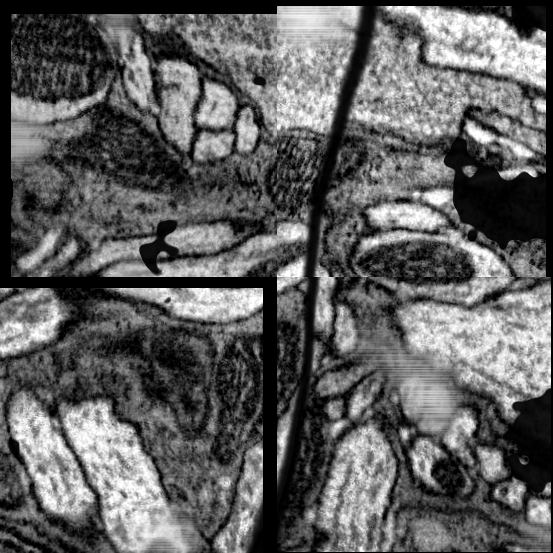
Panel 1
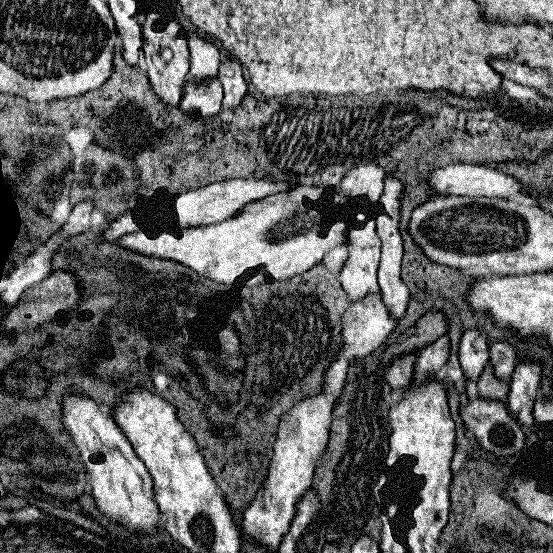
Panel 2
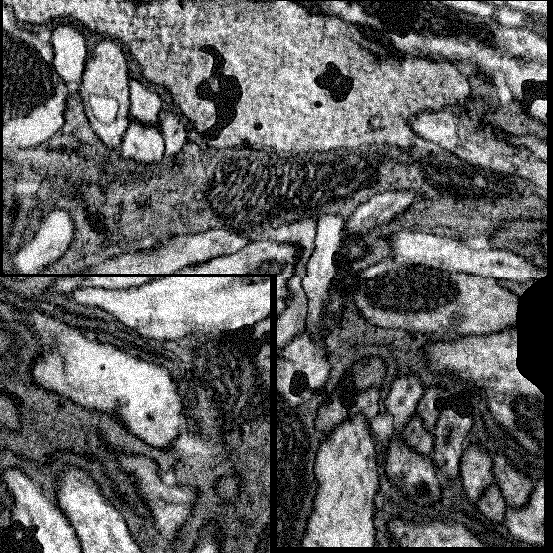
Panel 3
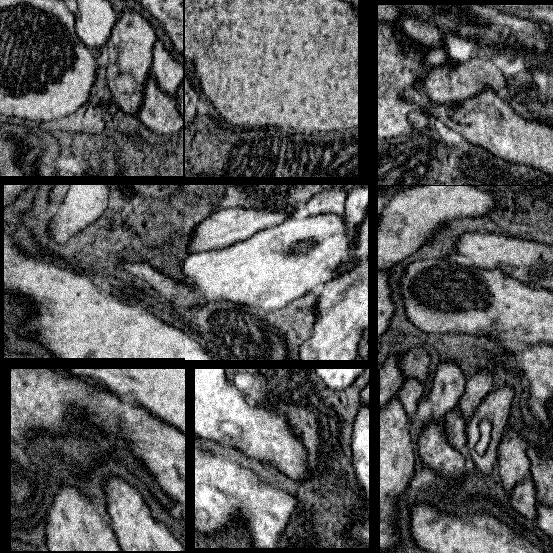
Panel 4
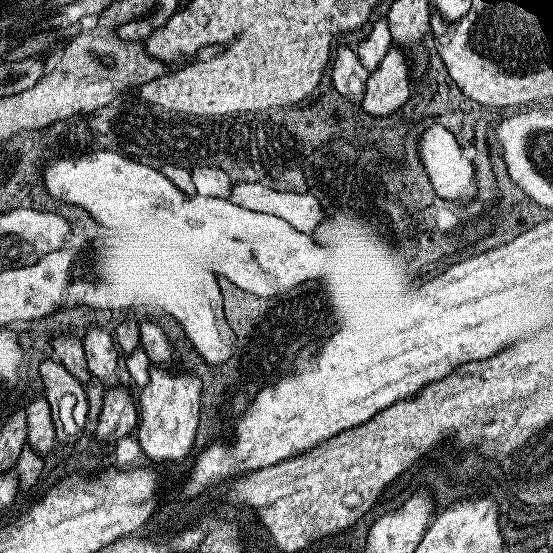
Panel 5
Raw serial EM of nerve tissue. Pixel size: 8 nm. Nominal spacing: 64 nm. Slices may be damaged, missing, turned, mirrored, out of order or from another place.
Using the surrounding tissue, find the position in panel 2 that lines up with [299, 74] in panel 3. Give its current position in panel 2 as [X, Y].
[362, 12]

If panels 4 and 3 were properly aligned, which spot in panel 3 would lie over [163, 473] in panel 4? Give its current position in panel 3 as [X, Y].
[131, 492]

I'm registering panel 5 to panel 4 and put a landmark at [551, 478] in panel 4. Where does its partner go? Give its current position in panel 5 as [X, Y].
[1, 456]

